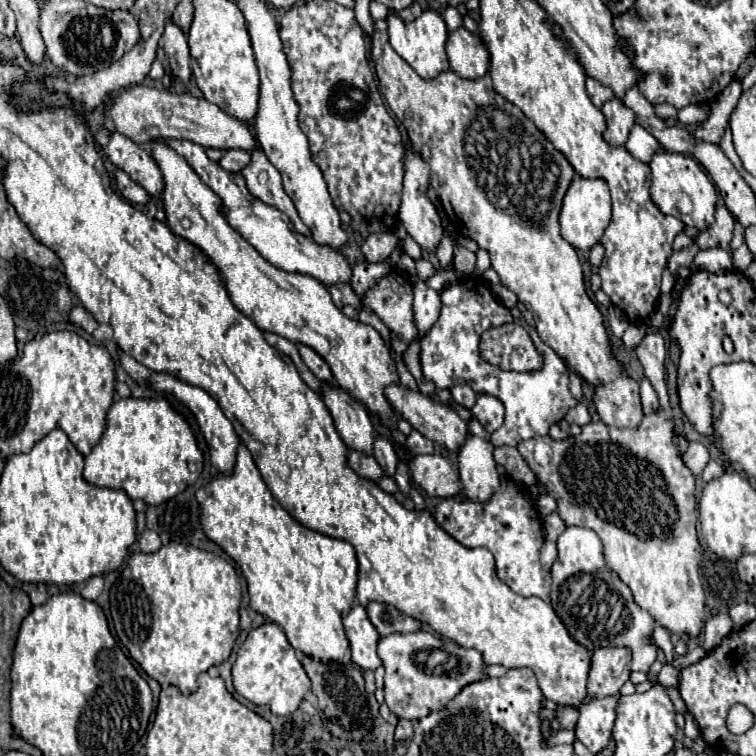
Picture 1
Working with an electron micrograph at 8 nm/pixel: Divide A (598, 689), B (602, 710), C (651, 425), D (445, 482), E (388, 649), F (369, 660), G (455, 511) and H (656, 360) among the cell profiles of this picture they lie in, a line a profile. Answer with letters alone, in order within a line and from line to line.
A
B
C H
D
E
F
G

